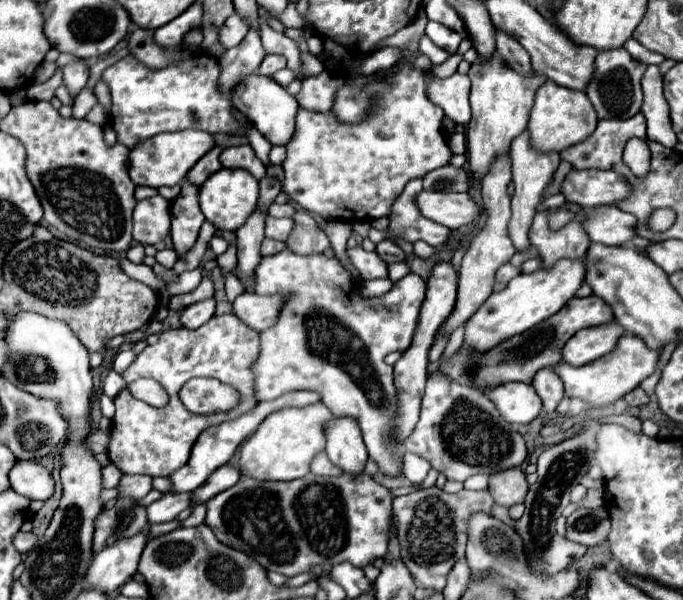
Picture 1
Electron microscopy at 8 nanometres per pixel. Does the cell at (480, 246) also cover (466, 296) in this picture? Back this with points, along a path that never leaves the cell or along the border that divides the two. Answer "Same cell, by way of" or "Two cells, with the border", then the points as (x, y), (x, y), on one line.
Same cell, by way of (482, 269)

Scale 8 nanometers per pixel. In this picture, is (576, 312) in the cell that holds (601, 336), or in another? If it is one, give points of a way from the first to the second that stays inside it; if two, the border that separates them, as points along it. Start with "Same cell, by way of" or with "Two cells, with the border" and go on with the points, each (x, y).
Two cells, with the border (562, 362), (563, 347), (577, 331), (589, 327), (609, 325), (609, 323), (615, 320)

